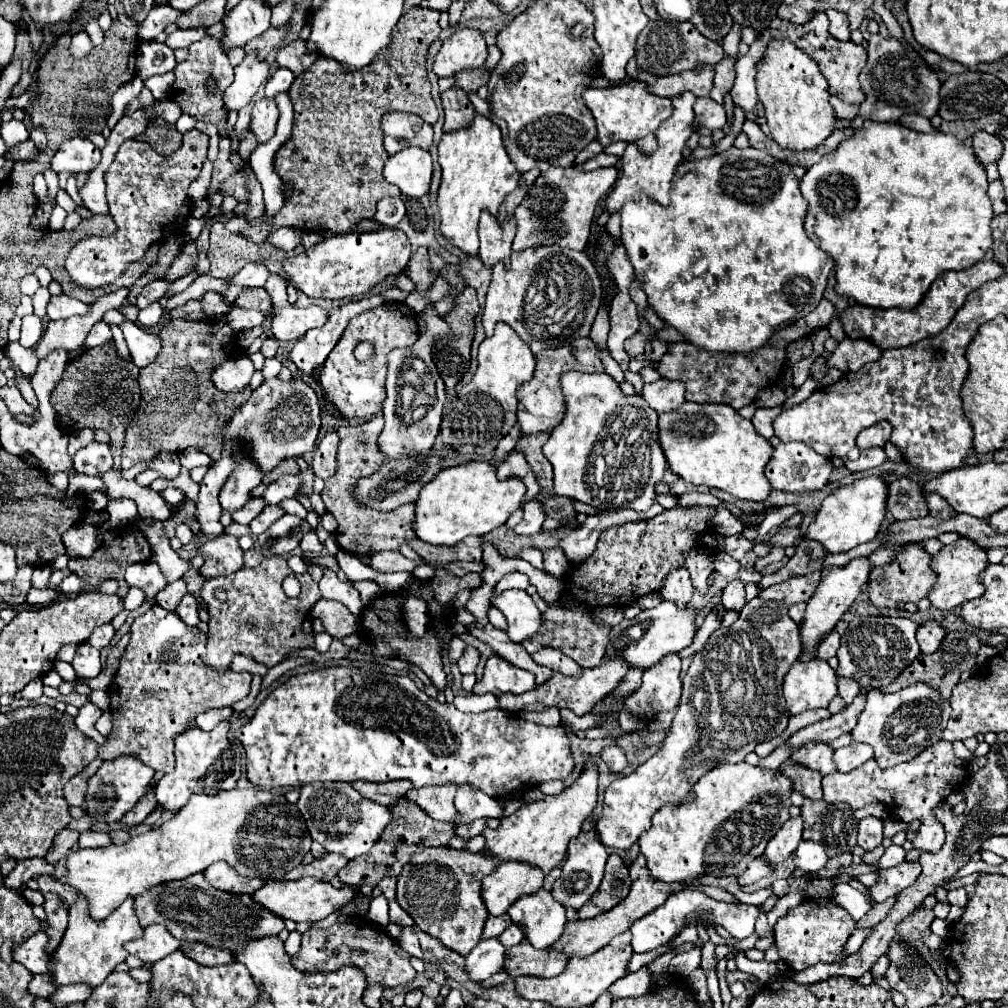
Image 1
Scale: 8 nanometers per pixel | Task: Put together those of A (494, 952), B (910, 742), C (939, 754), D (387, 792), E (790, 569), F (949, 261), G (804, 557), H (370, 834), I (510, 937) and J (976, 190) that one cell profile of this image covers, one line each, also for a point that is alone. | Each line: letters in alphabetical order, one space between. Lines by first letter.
A
B
C
D
E G
F J
H
I

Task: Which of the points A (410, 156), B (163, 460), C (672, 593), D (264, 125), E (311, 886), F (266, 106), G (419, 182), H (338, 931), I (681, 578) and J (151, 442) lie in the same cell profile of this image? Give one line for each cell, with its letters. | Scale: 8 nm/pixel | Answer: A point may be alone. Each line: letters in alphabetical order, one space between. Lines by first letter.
A G
B
C I
D F
E
H
J

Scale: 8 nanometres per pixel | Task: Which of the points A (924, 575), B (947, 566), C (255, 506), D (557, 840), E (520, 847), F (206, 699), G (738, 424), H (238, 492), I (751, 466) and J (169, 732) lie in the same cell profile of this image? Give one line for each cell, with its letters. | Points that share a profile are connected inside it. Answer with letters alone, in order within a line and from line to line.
A
B
C
D E
F J
G I
H

